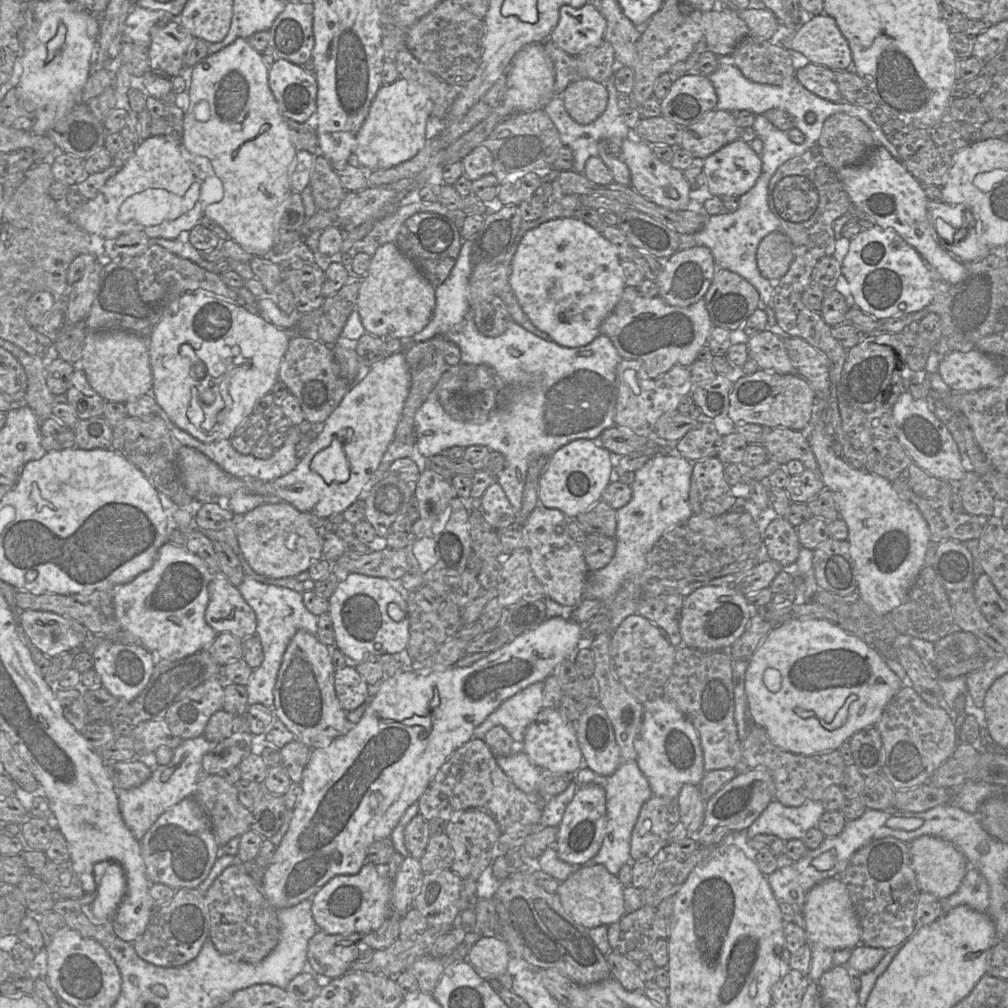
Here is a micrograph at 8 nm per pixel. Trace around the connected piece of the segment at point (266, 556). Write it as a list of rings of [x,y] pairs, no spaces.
[[[285,501],[260,505],[244,514],[237,524],[237,538],[250,567],[257,574],[274,579],[296,577],[323,558],[322,540],[311,525],[308,513],[300,512]]]

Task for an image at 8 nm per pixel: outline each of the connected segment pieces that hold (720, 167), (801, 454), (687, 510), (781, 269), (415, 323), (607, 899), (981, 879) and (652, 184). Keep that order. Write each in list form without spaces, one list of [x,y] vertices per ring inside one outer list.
[[[738,138],[706,157],[702,169],[713,196],[740,197],[755,185],[762,160],[750,144]]]
[[[766,428],[761,444],[769,460],[785,465],[796,459],[820,476],[818,462],[801,431],[789,428]]]
[[[676,453],[660,454],[634,472],[632,498],[616,510],[615,554],[605,567],[589,571],[585,583],[584,598],[596,598],[605,605],[605,614],[610,619],[608,632],[613,632],[626,617],[637,613],[645,582],[649,580],[645,579],[647,554],[668,529],[686,523],[693,515],[689,502],[693,463]]]
[[[782,231],[764,237],[756,252],[758,269],[768,280],[780,280],[793,261],[793,244]]]
[[[394,242],[377,248],[371,257],[368,273],[361,280],[356,311],[367,333],[411,339],[431,320],[436,305],[435,287],[415,263],[405,256]]]
[[[603,865],[583,866],[569,879],[559,884],[557,895],[564,909],[578,924],[587,929],[610,925],[625,914],[624,886],[617,876],[611,874]]]
[[[967,863],[967,870],[959,888],[947,898],[941,899],[943,914],[960,905],[985,913],[988,911],[990,889],[985,877]]]
[[[630,129],[628,137],[621,143],[622,161],[628,166],[631,177],[631,187],[649,201],[670,211],[687,210],[690,198],[690,186],[683,175],[670,164],[659,160],[652,152],[649,144],[642,141]]]

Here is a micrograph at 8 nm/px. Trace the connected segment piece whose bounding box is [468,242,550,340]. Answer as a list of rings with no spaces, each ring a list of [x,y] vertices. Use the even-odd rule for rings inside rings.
[[[513,242],[505,259],[497,265],[477,264],[472,267],[468,282],[468,302],[472,308],[490,296],[498,296],[507,305],[512,321],[532,334],[549,340],[549,335],[535,327],[524,313],[509,283],[512,259],[518,244]]]

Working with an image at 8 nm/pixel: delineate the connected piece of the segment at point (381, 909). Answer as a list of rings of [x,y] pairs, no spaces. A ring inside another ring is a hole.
[[[412,856],[404,858],[393,881],[388,876],[379,875],[373,863],[365,863],[355,875],[333,877],[311,897],[313,919],[320,931],[329,934],[368,933],[377,930],[388,917],[390,909],[397,910],[403,916],[411,908],[413,899],[420,891],[423,874],[420,861]]]

